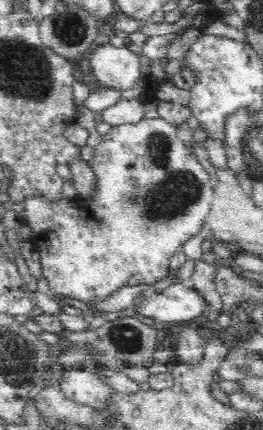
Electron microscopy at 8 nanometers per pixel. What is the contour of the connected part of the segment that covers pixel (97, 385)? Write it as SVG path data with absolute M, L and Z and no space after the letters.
M82 367L66 374L60 383L60 388L69 398L74 398L80 403L92 404L96 408L103 408L107 399L112 395L112 388L104 384L89 369Z

